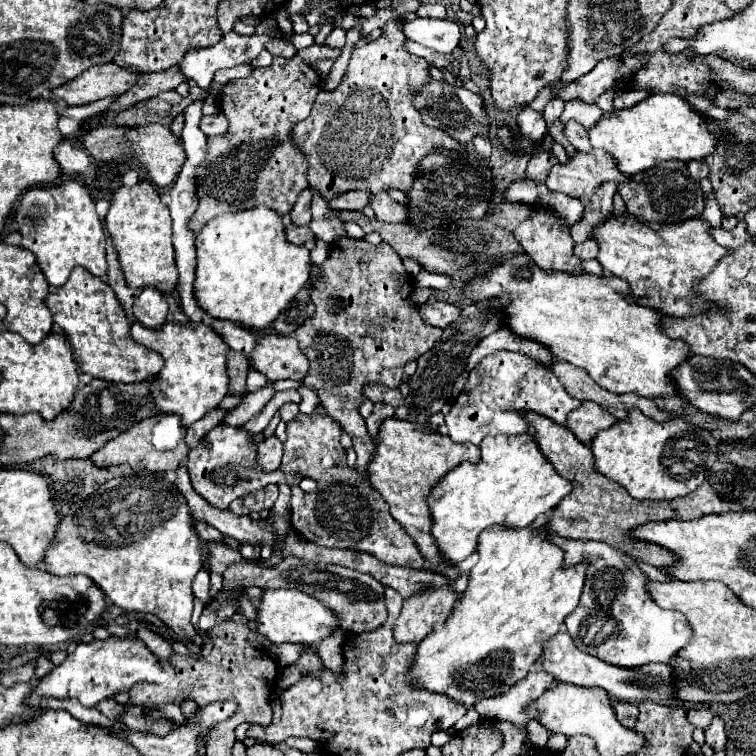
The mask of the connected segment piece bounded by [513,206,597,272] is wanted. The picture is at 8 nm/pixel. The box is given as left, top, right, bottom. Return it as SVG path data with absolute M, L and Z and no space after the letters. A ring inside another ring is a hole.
M548 206L535 208L533 214L527 220L523 220L521 226L513 232L513 236L521 244L523 252L533 256L533 260L537 260L537 264L545 264L545 268L561 268L561 272L583 272L579 260L589 260L589 258L597 256L597 244L593 244L593 240L575 244L569 236L569 224L563 218L559 218L554 209Z

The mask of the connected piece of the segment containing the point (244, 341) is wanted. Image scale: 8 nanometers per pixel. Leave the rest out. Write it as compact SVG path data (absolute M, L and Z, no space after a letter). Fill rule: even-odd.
M211 318L211 322L207 322L207 326L217 330L217 334L225 340L225 344L229 344L231 348L237 348L239 352L245 352L247 356L253 352L255 344L257 344L257 338L249 330L241 328L239 324Z

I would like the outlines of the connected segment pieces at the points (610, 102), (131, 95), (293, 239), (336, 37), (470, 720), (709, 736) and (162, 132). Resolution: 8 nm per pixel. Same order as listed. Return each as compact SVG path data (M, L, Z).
M609 90L609 92L603 93L595 100L594 104L604 112L612 112L614 110L615 93L615 90Z
M173 66L165 72L155 72L155 74L141 74L139 76L139 84L135 84L127 94L123 94L117 102L113 102L107 112L121 112L121 110L127 110L131 108L133 104L141 102L141 100L147 100L147 98L153 98L157 96L159 92L165 92L165 90L173 90L177 84L185 82L185 76Z
M289 216L283 218L283 224L285 224L285 238L287 238L287 242L291 242L291 244L303 244L303 242L315 238L313 232L311 232L307 226L305 226L305 228L295 226L295 224L289 220Z
M335 26L333 32L325 38L323 44L325 46L331 46L331 48L343 48L343 44L345 44L345 30L339 28L339 26Z
M467 708L467 712L465 712L465 716L453 726L453 730L455 732L461 732L461 730L465 730L465 728L469 728L471 724L475 724L479 720L479 714L475 712L475 708Z
M715 716L715 718L711 720L711 724L709 724L703 732L705 732L705 742L707 742L713 750L725 748L725 744L727 744L725 724L723 724L723 720L721 720L719 716Z
M143 124L143 126L133 126L133 128L123 128L123 126L99 126L93 130L87 130L81 136L83 148L89 152L91 158L97 162L103 162L107 166L115 164L139 164L147 170L149 180L165 188L173 184L177 178L183 162L185 162L185 150L179 146L179 140L173 136L173 132L161 124Z

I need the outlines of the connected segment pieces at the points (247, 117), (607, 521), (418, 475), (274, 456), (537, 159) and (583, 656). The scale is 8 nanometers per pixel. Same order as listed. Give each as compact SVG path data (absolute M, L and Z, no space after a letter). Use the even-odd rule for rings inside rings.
M275 56L271 66L255 68L251 76L231 80L223 86L221 96L219 96L219 106L229 122L229 128L223 136L207 138L207 156L201 162L201 166L195 170L199 206L195 214L189 218L191 232L197 234L211 218L225 214L225 212L239 212L239 210L247 210L255 206L267 206L269 210L281 216L291 212L299 192L309 188L307 160L301 154L301 150L295 146L291 130L297 122L309 116L315 96L319 94L321 86L323 86L323 80L315 72L315 68L303 62L299 56L293 56L293 58Z
M525 412L525 420L529 428L533 428L533 438L541 454L553 464L557 474L571 480L573 484L573 490L557 504L553 516L547 520L549 532L555 532L569 540L599 540L617 550L623 550L635 560L643 560L657 568L665 568L667 564L673 564L671 552L665 552L663 548L657 548L653 544L637 544L635 540L629 540L629 536L625 536L629 528L641 526L643 522L671 520L673 510L669 508L669 502L633 500L621 486L613 484L613 480L605 480L605 476L593 472L593 454L589 452L589 446L581 444L571 432L567 432L565 426L559 426L557 422L539 416L535 412Z
M397 418L383 420L373 442L375 454L367 464L369 482L381 492L381 496L389 504L391 516L415 540L431 568L443 570L449 578L457 578L461 574L457 566L449 568L449 564L441 564L441 560L437 560L433 536L429 536L429 508L425 504L425 496L429 494L429 488L437 484L437 480L441 480L441 476L445 476L445 472L453 470L457 464L479 460L479 448L473 444L457 444L449 436L443 436L431 428L421 428L419 424L409 424L407 420Z
M275 436L263 440L257 446L257 466L263 472L277 470L279 464L281 464L281 456L283 456L283 444Z
M539 152L537 156L533 156L533 158L529 160L525 174L527 174L529 180L533 180L533 182L537 182L537 184L544 183L545 174L549 172L551 164L555 164L555 162L557 162L557 158L555 158L553 152Z
M557 632L553 638L543 642L541 666L545 672L553 674L561 682L571 682L577 686L601 686L609 692L609 696L619 700L659 700L663 704L681 704L673 698L673 668L669 664L647 664L645 668L635 668L633 672L625 668L613 668L587 652L581 652L567 632Z

